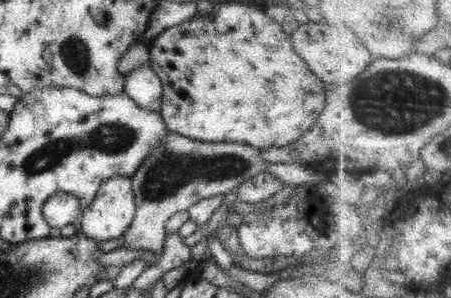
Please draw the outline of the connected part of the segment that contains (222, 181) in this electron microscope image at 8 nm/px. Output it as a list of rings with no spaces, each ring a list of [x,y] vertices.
[[[169,132],[159,145],[156,145],[142,161],[137,171],[130,177],[135,196],[136,212],[131,225],[126,229],[122,247],[125,249],[161,251],[165,241],[165,222],[179,213],[187,211],[202,199],[229,193],[250,177],[261,173],[266,168],[267,161],[260,158],[260,149],[241,143],[211,143],[189,139]]]

